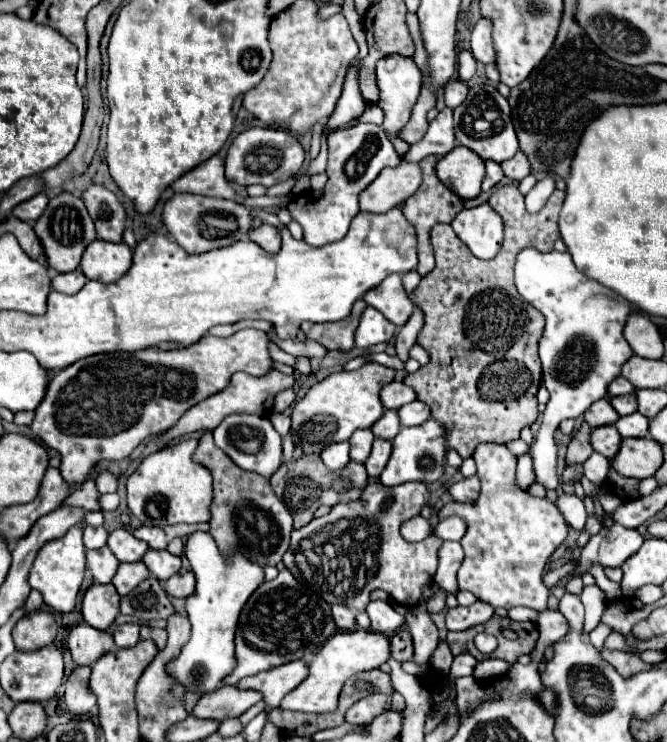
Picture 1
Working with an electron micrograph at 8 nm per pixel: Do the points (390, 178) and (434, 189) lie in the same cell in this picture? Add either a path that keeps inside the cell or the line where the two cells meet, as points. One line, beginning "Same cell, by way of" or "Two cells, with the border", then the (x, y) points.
Two cells, with the border (404, 204), (404, 202), (407, 201), (407, 199), (409, 199), (411, 195), (414, 195), (421, 186), (422, 171), (419, 164)

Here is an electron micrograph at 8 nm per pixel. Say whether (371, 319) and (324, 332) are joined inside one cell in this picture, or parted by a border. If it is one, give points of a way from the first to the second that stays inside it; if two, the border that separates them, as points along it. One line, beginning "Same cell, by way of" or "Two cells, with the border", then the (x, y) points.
Two cells, with the border (356, 346), (354, 340), (355, 333), (357, 327), (359, 326), (361, 315), (368, 306)

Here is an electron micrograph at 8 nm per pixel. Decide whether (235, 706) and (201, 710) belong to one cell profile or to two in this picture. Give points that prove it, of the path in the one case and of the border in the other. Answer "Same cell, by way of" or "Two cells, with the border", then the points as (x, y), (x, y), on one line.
Same cell, by way of (218, 703)

